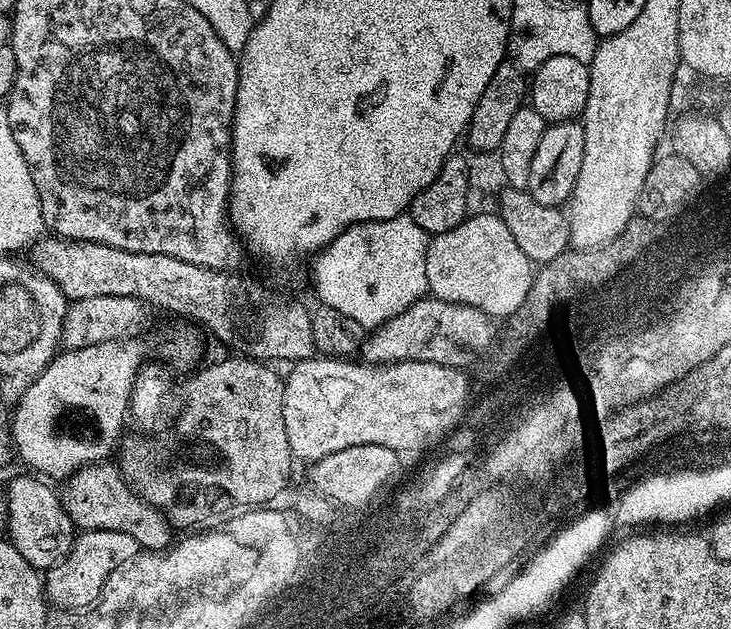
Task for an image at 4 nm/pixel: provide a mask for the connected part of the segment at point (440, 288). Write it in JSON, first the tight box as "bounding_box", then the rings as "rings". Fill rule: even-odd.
{"bounding_box":[426,215,528,318],"rings":[[[499,215],[469,216],[454,230],[428,241],[426,254],[428,291],[435,299],[465,304],[493,318],[511,317],[528,289],[528,265],[516,248],[514,234]]]}

